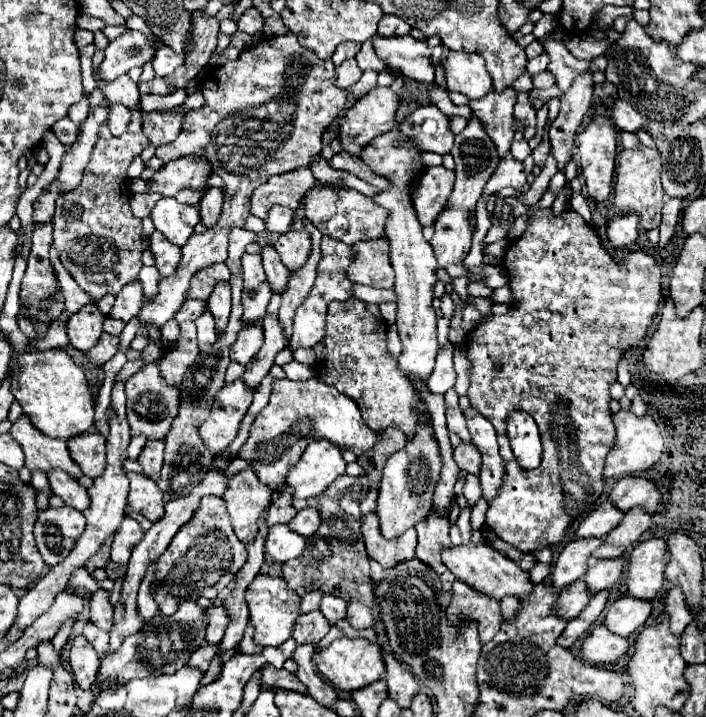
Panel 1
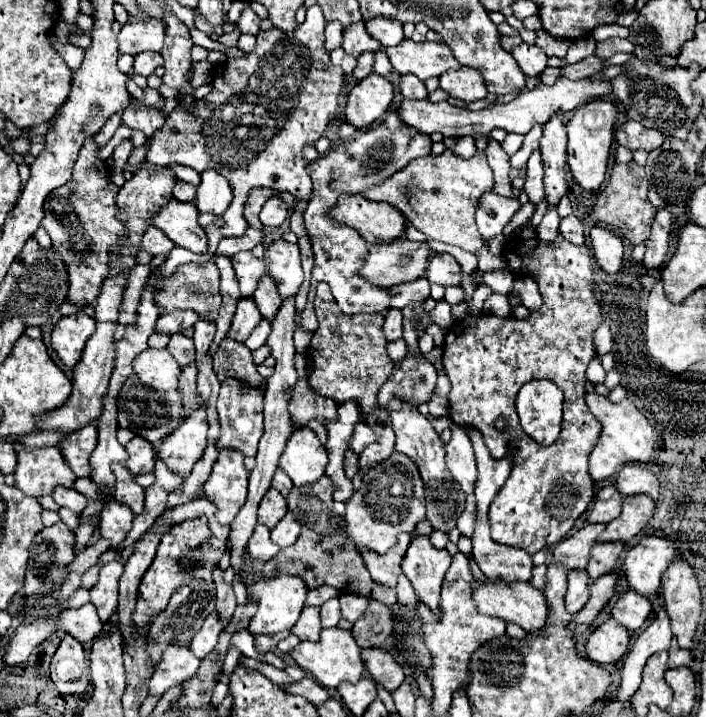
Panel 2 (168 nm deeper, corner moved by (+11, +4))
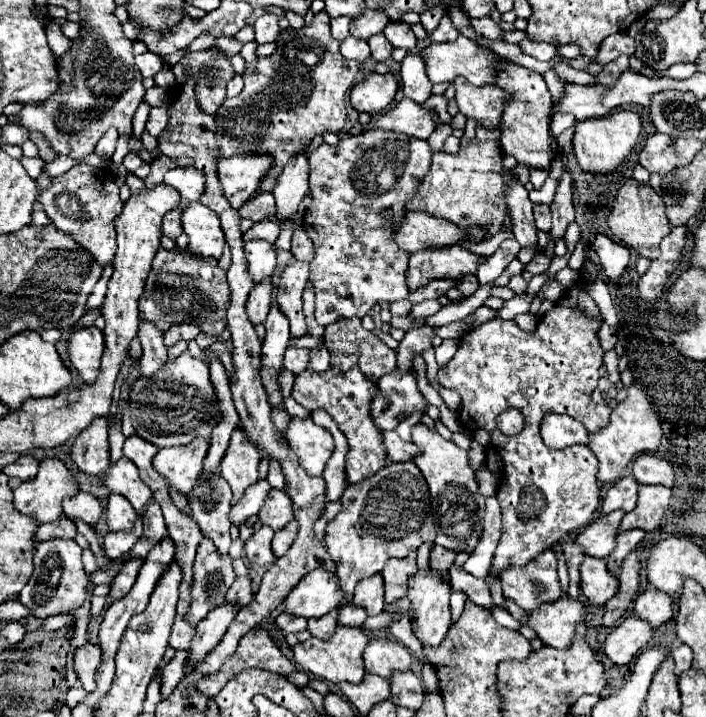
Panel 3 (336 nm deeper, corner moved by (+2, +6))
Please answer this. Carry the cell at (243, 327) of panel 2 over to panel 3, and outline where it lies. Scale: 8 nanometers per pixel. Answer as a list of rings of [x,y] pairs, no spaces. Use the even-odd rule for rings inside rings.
[[[266,278],[266,282],[258,282],[254,286],[254,290],[248,296],[246,308],[248,308],[248,316],[254,324],[260,324],[266,320],[268,310],[272,306],[272,280]]]

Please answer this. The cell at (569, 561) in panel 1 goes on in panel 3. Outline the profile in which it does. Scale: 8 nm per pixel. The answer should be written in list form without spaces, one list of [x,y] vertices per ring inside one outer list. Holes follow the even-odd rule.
[[[614,510],[610,514],[596,518],[576,536],[576,542],[586,548],[588,556],[608,558],[616,546],[616,534],[622,516],[624,516],[622,510]]]

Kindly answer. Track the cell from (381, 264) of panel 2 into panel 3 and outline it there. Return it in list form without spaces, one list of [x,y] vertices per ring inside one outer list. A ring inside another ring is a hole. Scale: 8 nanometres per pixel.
[[[462,246],[420,250],[410,254],[406,282],[410,290],[418,290],[436,278],[462,278],[462,274],[476,274],[478,266],[480,256]]]

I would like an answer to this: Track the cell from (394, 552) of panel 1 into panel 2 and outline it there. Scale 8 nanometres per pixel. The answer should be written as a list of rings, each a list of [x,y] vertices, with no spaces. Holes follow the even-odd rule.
[[[401,532],[397,536],[397,544],[393,550],[385,552],[385,554],[377,554],[377,552],[361,552],[363,562],[371,574],[373,580],[381,582],[383,586],[393,588],[397,584],[397,576],[401,574],[401,560],[403,554],[407,552],[407,546],[411,542],[411,534]]]

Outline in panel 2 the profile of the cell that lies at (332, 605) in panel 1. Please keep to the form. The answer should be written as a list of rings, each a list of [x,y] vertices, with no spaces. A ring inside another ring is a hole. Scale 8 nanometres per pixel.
[[[329,598],[321,608],[321,624],[323,628],[331,628],[331,626],[337,626],[339,618],[341,618],[341,612],[339,612],[339,598]]]

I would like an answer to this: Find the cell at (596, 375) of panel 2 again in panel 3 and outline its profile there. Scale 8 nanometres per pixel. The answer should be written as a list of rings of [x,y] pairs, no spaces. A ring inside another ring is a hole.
[[[604,322],[604,324],[600,326],[598,334],[600,334],[600,344],[602,344],[604,352],[612,350],[612,348],[614,348],[614,344],[616,344],[616,330]]]

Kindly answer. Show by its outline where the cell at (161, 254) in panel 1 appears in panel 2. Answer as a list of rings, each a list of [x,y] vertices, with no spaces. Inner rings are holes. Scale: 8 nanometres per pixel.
[[[149,226],[149,228],[145,230],[145,234],[143,234],[143,240],[141,240],[141,248],[143,248],[145,252],[149,252],[151,256],[169,254],[173,246],[175,246],[175,244],[173,244],[159,228],[155,228],[155,226]]]

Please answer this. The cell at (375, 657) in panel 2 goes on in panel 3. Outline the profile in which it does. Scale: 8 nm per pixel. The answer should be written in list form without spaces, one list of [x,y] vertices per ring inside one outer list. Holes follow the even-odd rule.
[[[388,638],[372,640],[364,650],[366,672],[390,678],[394,670],[408,670],[412,662],[410,652],[404,644]]]

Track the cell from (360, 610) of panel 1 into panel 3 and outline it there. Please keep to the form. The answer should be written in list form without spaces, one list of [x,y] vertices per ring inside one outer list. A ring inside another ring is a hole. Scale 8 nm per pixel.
[[[376,574],[376,576],[364,578],[362,582],[358,582],[352,602],[366,608],[368,616],[380,614],[382,608],[384,608],[384,582],[382,582],[382,576]]]

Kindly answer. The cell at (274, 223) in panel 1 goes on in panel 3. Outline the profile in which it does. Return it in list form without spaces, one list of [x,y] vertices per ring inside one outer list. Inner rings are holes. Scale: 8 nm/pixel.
[[[294,154],[294,158],[290,158],[290,162],[282,168],[282,174],[272,190],[276,196],[278,214],[282,218],[290,218],[298,210],[298,204],[308,192],[308,176],[310,164],[306,154]]]

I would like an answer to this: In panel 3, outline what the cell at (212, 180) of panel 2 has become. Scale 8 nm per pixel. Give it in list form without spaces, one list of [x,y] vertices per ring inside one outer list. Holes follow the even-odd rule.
[[[268,154],[220,158],[218,178],[232,208],[240,208],[258,194],[258,186],[264,174],[268,174],[270,164],[272,158]]]

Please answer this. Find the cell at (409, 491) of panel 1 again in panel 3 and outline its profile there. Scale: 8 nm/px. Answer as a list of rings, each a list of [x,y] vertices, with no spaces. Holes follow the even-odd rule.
[[[388,462],[372,478],[350,484],[340,504],[340,512],[324,530],[324,544],[336,562],[336,576],[348,596],[352,596],[358,580],[382,572],[390,558],[406,558],[410,550],[432,544],[436,538],[430,490],[414,462]]]

